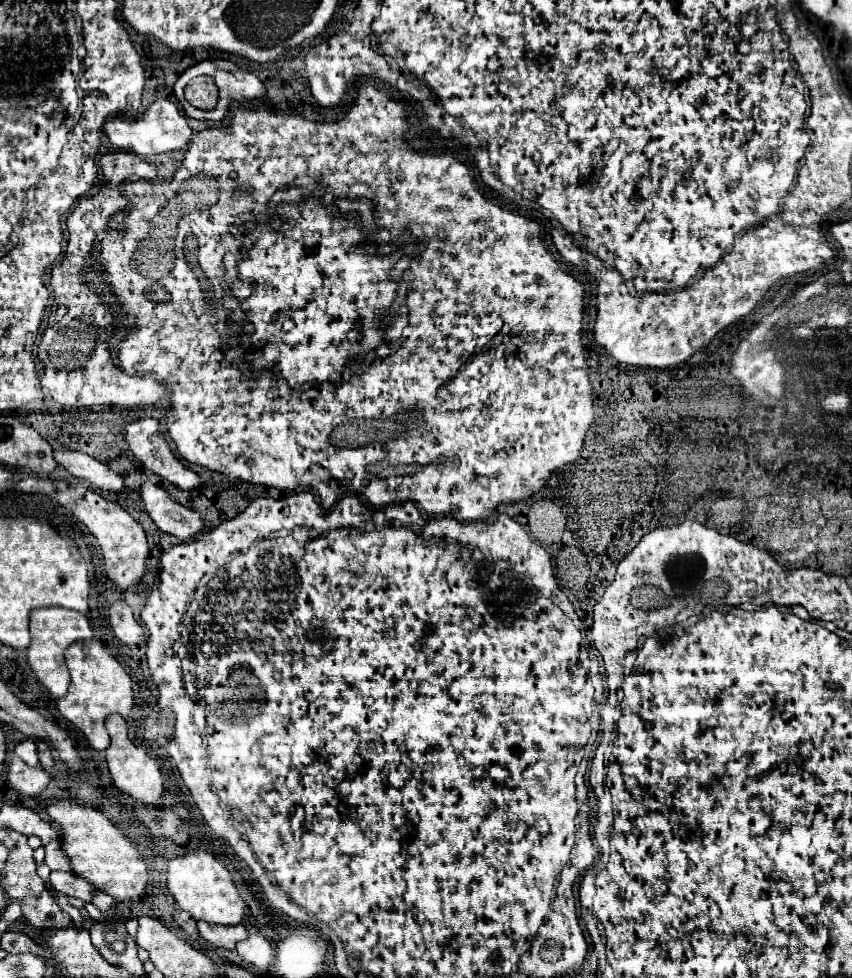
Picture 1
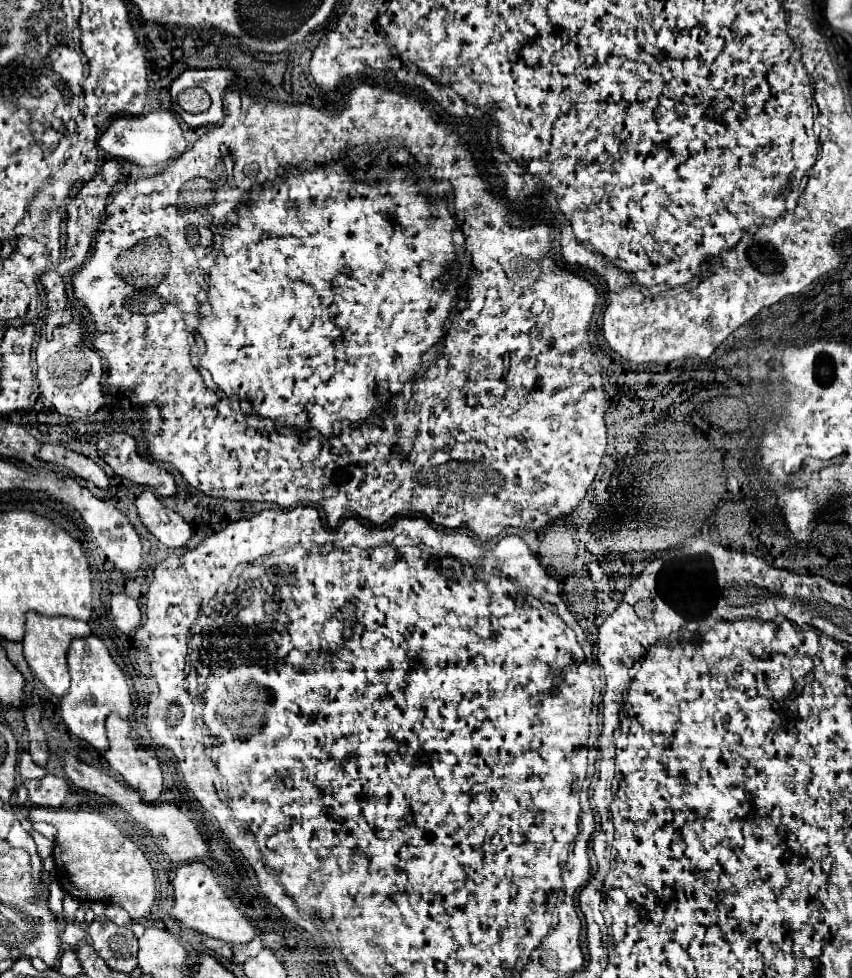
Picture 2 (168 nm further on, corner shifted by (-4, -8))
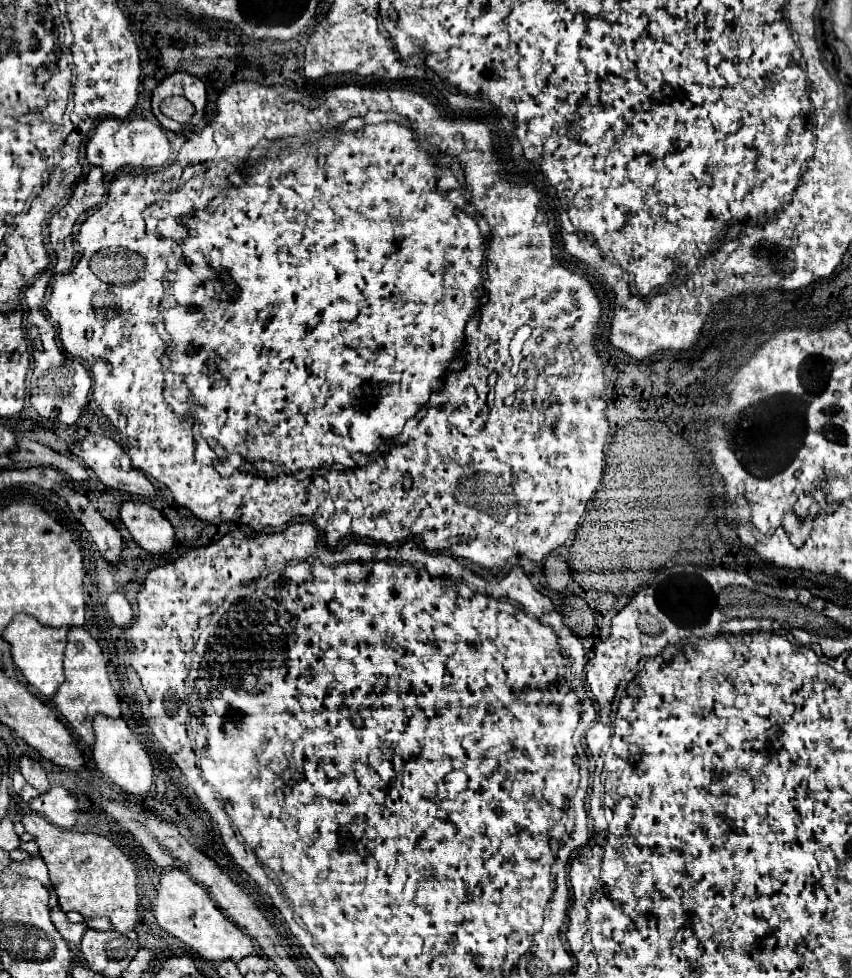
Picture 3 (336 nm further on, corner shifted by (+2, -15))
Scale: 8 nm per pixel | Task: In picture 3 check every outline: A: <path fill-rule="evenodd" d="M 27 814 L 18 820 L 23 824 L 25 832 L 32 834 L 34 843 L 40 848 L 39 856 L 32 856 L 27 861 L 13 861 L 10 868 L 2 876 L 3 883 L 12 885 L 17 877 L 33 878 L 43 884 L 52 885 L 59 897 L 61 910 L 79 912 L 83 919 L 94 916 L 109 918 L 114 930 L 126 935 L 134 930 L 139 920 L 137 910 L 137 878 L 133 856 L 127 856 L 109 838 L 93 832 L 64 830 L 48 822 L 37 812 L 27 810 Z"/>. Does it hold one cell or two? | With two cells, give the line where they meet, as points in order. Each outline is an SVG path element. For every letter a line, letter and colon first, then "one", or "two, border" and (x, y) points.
A: two, border (40, 855), (40, 858), (46, 865), (50, 883)

